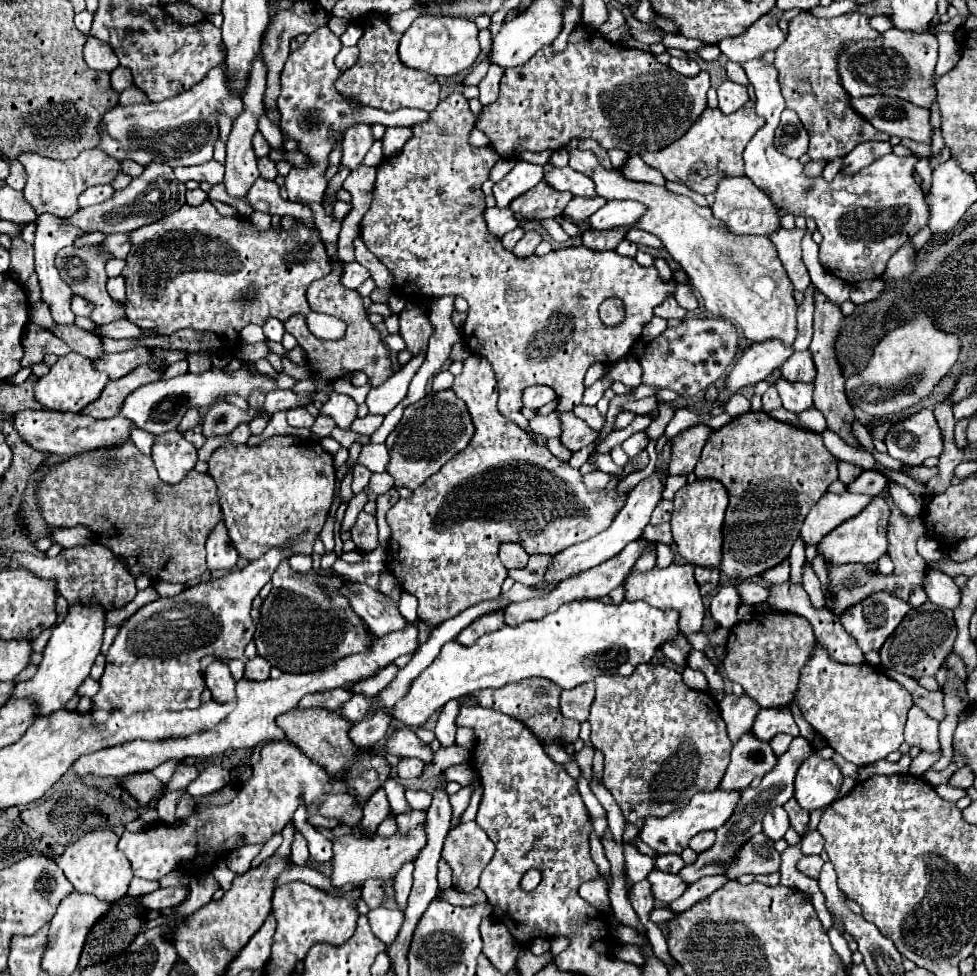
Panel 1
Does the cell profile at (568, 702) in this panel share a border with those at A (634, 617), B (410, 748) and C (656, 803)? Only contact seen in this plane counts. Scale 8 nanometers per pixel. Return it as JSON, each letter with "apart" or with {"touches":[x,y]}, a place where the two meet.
{"A":{"touches":[577,686]},"B":"apart","C":{"touches":[592,700]}}

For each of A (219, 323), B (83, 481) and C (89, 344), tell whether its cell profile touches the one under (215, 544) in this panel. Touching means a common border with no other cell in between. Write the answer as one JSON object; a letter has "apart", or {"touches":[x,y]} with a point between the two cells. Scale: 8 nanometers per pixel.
{"A":"apart","B":{"touches":[205,543]},"C":"apart"}

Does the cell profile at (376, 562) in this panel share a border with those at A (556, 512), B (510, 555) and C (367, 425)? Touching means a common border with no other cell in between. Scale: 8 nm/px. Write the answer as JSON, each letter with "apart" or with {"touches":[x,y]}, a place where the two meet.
{"A":{"touches":[386,558]},"B":"apart","C":"apart"}

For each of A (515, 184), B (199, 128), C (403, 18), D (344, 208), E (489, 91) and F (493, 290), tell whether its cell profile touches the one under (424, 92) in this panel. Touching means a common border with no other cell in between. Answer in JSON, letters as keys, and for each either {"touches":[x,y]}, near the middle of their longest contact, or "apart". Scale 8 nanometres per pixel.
{"A":"apart","B":"apart","C":{"touches":[390,28]},"D":"apart","E":"apart","F":{"touches":[437,105]}}

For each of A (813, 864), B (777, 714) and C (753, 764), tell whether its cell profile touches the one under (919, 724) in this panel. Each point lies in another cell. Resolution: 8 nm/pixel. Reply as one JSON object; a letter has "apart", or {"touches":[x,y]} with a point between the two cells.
{"A":"apart","B":"apart","C":"apart"}

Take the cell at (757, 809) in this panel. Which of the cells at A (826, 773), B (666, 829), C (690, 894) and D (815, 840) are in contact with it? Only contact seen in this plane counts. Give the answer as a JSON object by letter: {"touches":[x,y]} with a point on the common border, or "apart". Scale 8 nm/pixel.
{"A":{"touches":[796,772]},"B":{"touches":[732,812]},"C":{"touches":[704,876]},"D":"apart"}

